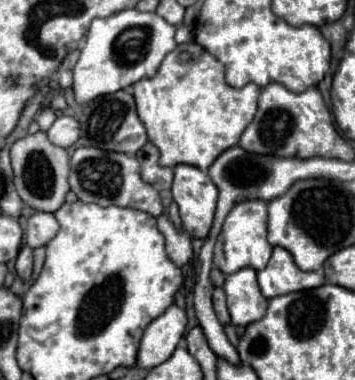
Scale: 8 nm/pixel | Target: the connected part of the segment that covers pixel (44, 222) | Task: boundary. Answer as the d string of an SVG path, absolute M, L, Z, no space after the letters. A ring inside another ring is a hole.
M35 212L27 220L27 228L25 228L27 244L31 248L45 246L57 234L57 228L59 228L59 224L51 212Z

